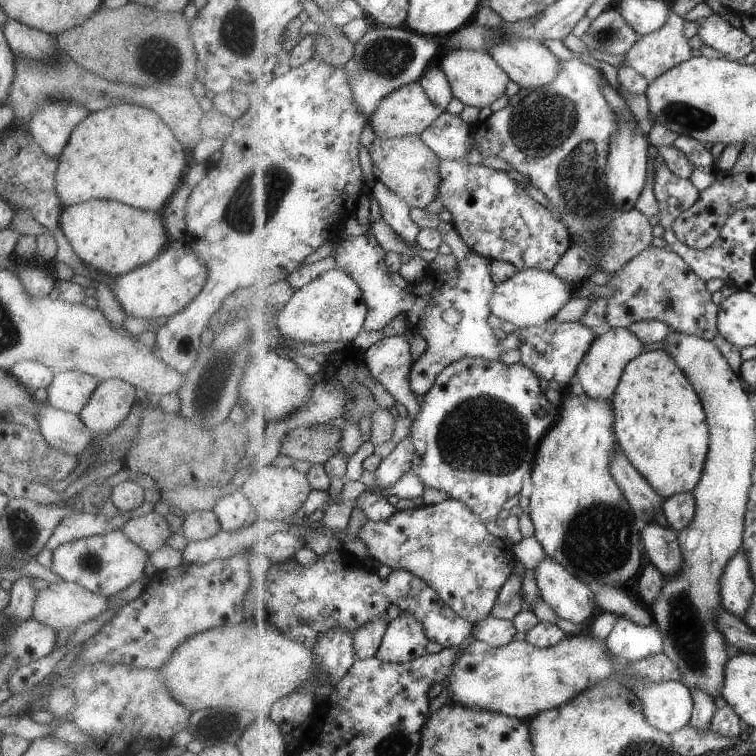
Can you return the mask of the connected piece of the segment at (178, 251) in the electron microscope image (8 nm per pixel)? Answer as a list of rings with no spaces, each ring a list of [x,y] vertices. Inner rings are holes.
[[[169,240],[159,257],[113,278],[110,290],[126,317],[153,320],[169,317],[185,309],[203,289],[205,282],[206,269],[199,258],[182,241]]]

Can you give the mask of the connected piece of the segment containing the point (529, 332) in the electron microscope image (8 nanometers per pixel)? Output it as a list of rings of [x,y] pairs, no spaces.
[[[553,320],[543,326],[517,329],[517,333],[520,334],[520,362],[533,370],[544,383],[556,380],[564,389],[573,380],[573,376],[577,375],[580,364],[598,337],[589,325],[581,322],[557,324]]]

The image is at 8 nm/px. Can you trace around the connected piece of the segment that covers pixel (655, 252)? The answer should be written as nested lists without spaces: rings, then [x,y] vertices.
[[[652,246],[616,271],[607,285],[616,289],[608,297],[607,320],[611,327],[629,328],[631,324],[643,319],[666,322],[675,331],[703,337],[715,344],[734,372],[742,372],[744,362],[741,360],[741,350],[727,341],[719,331],[720,306],[711,300],[706,280],[703,280],[678,252]]]

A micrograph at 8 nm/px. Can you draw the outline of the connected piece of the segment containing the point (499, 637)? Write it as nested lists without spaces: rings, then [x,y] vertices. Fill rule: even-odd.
[[[487,617],[474,625],[468,625],[467,636],[474,634],[477,641],[488,642],[496,647],[512,643],[517,634],[514,620]]]

